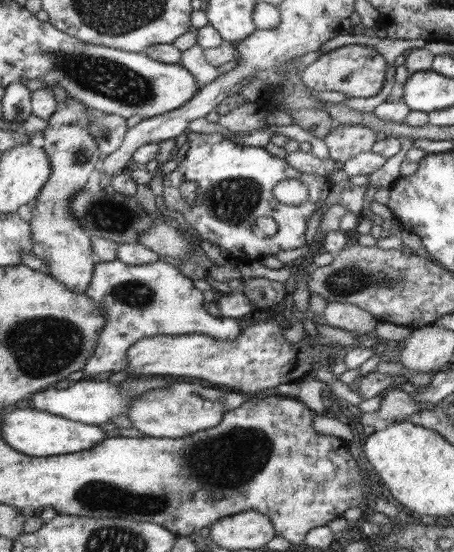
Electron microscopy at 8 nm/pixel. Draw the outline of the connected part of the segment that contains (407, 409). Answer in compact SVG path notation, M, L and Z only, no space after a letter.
M399 386L386 390L383 393L384 396L380 398L380 407L382 409L362 417L361 423L363 426L380 427L396 420L402 422L402 420L408 420L410 416L420 412L415 402Z

